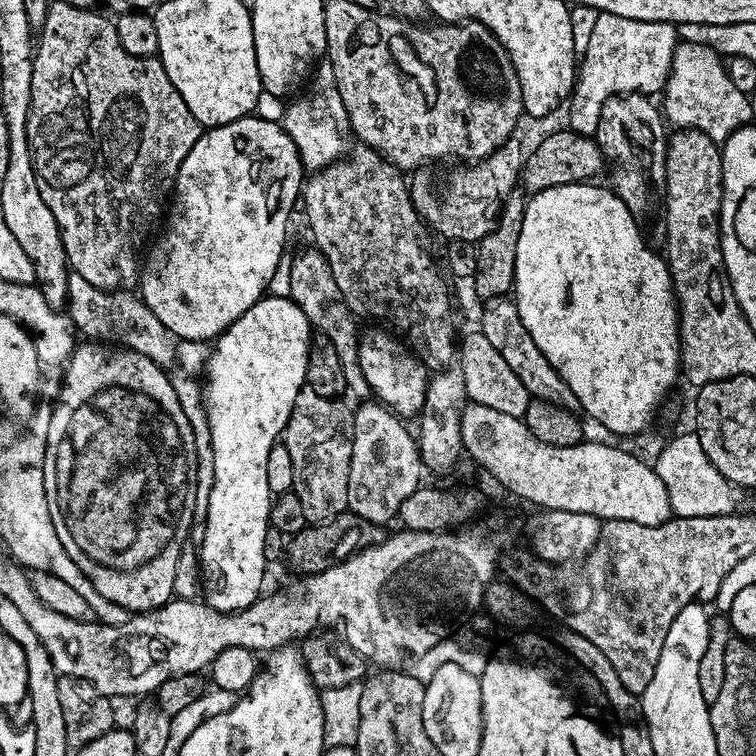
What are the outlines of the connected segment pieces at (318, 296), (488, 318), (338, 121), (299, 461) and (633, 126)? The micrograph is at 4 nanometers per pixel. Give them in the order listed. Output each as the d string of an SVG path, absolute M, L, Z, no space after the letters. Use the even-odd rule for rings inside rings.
M309 246L290 260L288 268L290 270L290 299L300 307L302 314L306 314L309 324L316 332L326 334L326 338L330 338L330 342L334 342L334 350L338 350L338 358L342 362L342 374L346 374L347 391L353 392L356 396L365 395L364 397L367 397L370 389L362 374L362 366L358 362L358 345L360 345L360 332L358 327L356 328L358 318L352 313L350 306L346 306L346 298L342 298L342 290L338 290L338 282L334 282L334 274L330 270L326 258L320 253L319 248Z
M495 297L493 300L483 301L482 308L484 309L480 312L478 330L486 334L486 339L493 344L494 350L498 350L498 354L502 354L502 359L510 365L510 370L518 374L518 382L526 386L529 397L542 402L554 402L554 406L562 406L566 410L576 412L580 408L580 403L578 398L574 398L574 390L566 386L558 370L550 366L546 354L542 354L542 350L538 350L537 344L534 343L534 338L530 338L530 330L522 326L522 318L518 318L515 299Z
M321 63L315 69L310 83L292 102L293 104L284 112L282 123L285 132L290 134L305 169L319 170L345 155L344 143L350 140L348 115L346 106L342 106L342 94L338 94L338 86L331 64Z
M304 387L294 402L294 410L284 427L282 443L290 450L290 463L294 466L292 491L298 494L302 510L309 524L324 524L338 518L338 514L348 511L348 487L350 486L350 462L354 454L354 415L353 409L344 405L340 398L314 394L314 390Z
M625 92L622 96L611 96L602 106L600 117L596 123L594 139L596 145L603 153L607 167L612 168L612 181L610 187L622 202L626 202L626 210L641 226L652 224L661 219L666 208L666 189L668 186L668 141L669 133L664 133L666 121L661 109L651 104L649 97L642 92Z

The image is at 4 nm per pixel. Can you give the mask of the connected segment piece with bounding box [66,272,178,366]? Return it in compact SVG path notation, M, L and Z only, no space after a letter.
M72 272L68 278L66 314L72 319L73 329L89 341L129 348L138 354L146 354L146 358L161 366L168 366L176 360L177 337L172 335L169 328L162 326L139 295L131 291L90 286L82 274Z

